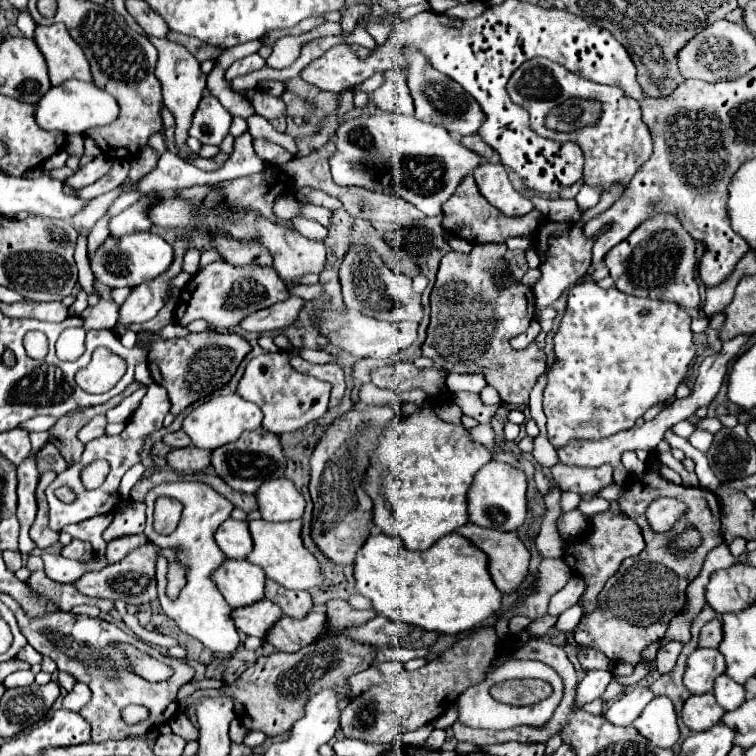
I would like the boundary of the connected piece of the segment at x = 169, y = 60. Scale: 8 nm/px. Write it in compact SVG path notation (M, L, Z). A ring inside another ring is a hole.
M148 36L148 40L156 46L158 50L158 64L156 64L156 78L162 82L162 94L164 94L164 104L172 112L176 120L176 132L174 132L174 144L178 148L178 156L184 160L198 158L196 152L192 152L186 144L188 140L188 128L192 126L192 116L202 100L202 88L206 86L206 76L200 72L198 60L180 44L170 42L168 38L154 38Z

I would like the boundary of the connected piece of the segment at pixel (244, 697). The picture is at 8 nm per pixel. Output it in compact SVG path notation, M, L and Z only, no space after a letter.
M328 600L326 614L330 618L328 636L332 642L316 642L312 648L302 648L296 654L276 652L270 656L260 656L254 666L250 666L234 684L219 689L197 690L180 705L185 711L203 697L230 696L234 700L236 718L248 730L262 730L264 734L286 734L292 724L304 714L304 704L312 692L320 692L324 684L336 684L340 692L340 700L344 700L344 692L348 692L348 676L352 672L362 672L374 662L376 648L368 648L364 644L340 642L342 632L348 624L360 626L360 622L376 616L374 610L354 610L346 600Z

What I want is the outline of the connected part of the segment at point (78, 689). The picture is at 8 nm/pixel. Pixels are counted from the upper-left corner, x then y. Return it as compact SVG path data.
M76 682L74 688L64 696L64 708L66 710L72 710L72 712L78 712L86 702L90 700L90 688L82 682Z

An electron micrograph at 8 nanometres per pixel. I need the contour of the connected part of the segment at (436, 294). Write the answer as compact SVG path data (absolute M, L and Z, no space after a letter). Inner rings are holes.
M476 244L470 254L448 252L440 260L436 284L430 294L432 314L428 324L428 336L422 344L422 354L432 358L432 362L444 368L446 372L482 372L486 376L486 382L498 390L502 402L528 406L528 394L538 376L546 370L546 354L536 344L530 344L526 350L514 350L510 346L510 338L524 332L530 326L530 320L536 316L536 300L530 286L512 278L512 272L504 260L506 250L506 244ZM496 276L502 276L506 282L498 286L494 282Z

